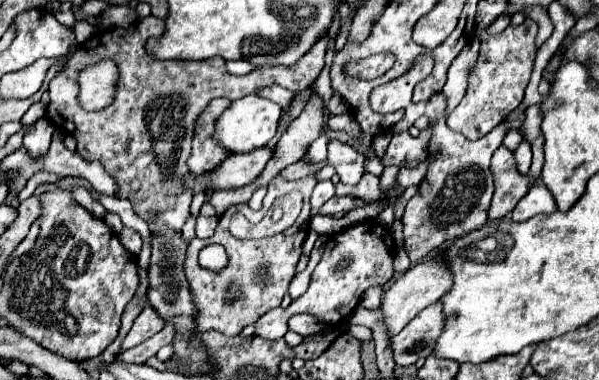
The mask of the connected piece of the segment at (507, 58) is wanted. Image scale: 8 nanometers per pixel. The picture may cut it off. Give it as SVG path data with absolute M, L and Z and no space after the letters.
M526 19L522 25L506 27L498 35L482 41L480 57L476 67L470 73L470 85L464 99L448 117L448 127L462 133L468 139L480 139L488 135L498 123L502 123L522 101L524 89L530 81L534 57L536 57L536 39L538 25L532 19Z

